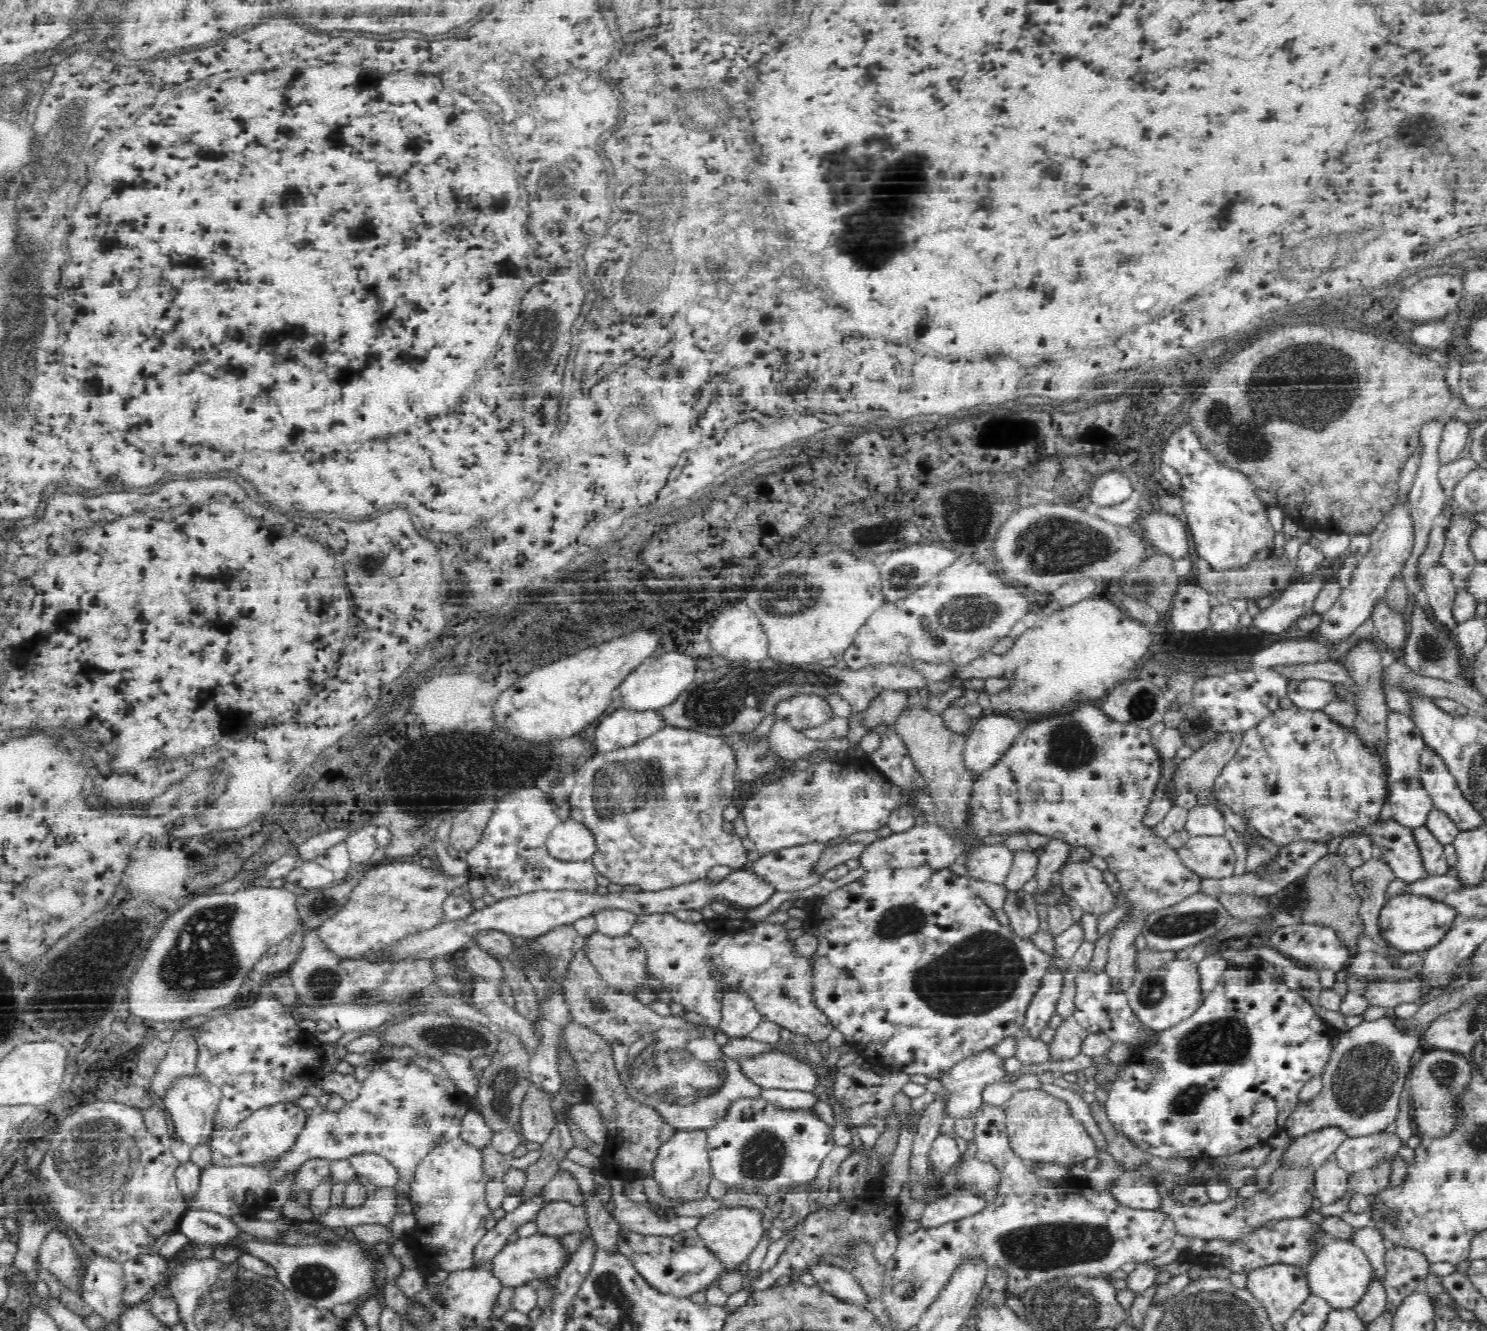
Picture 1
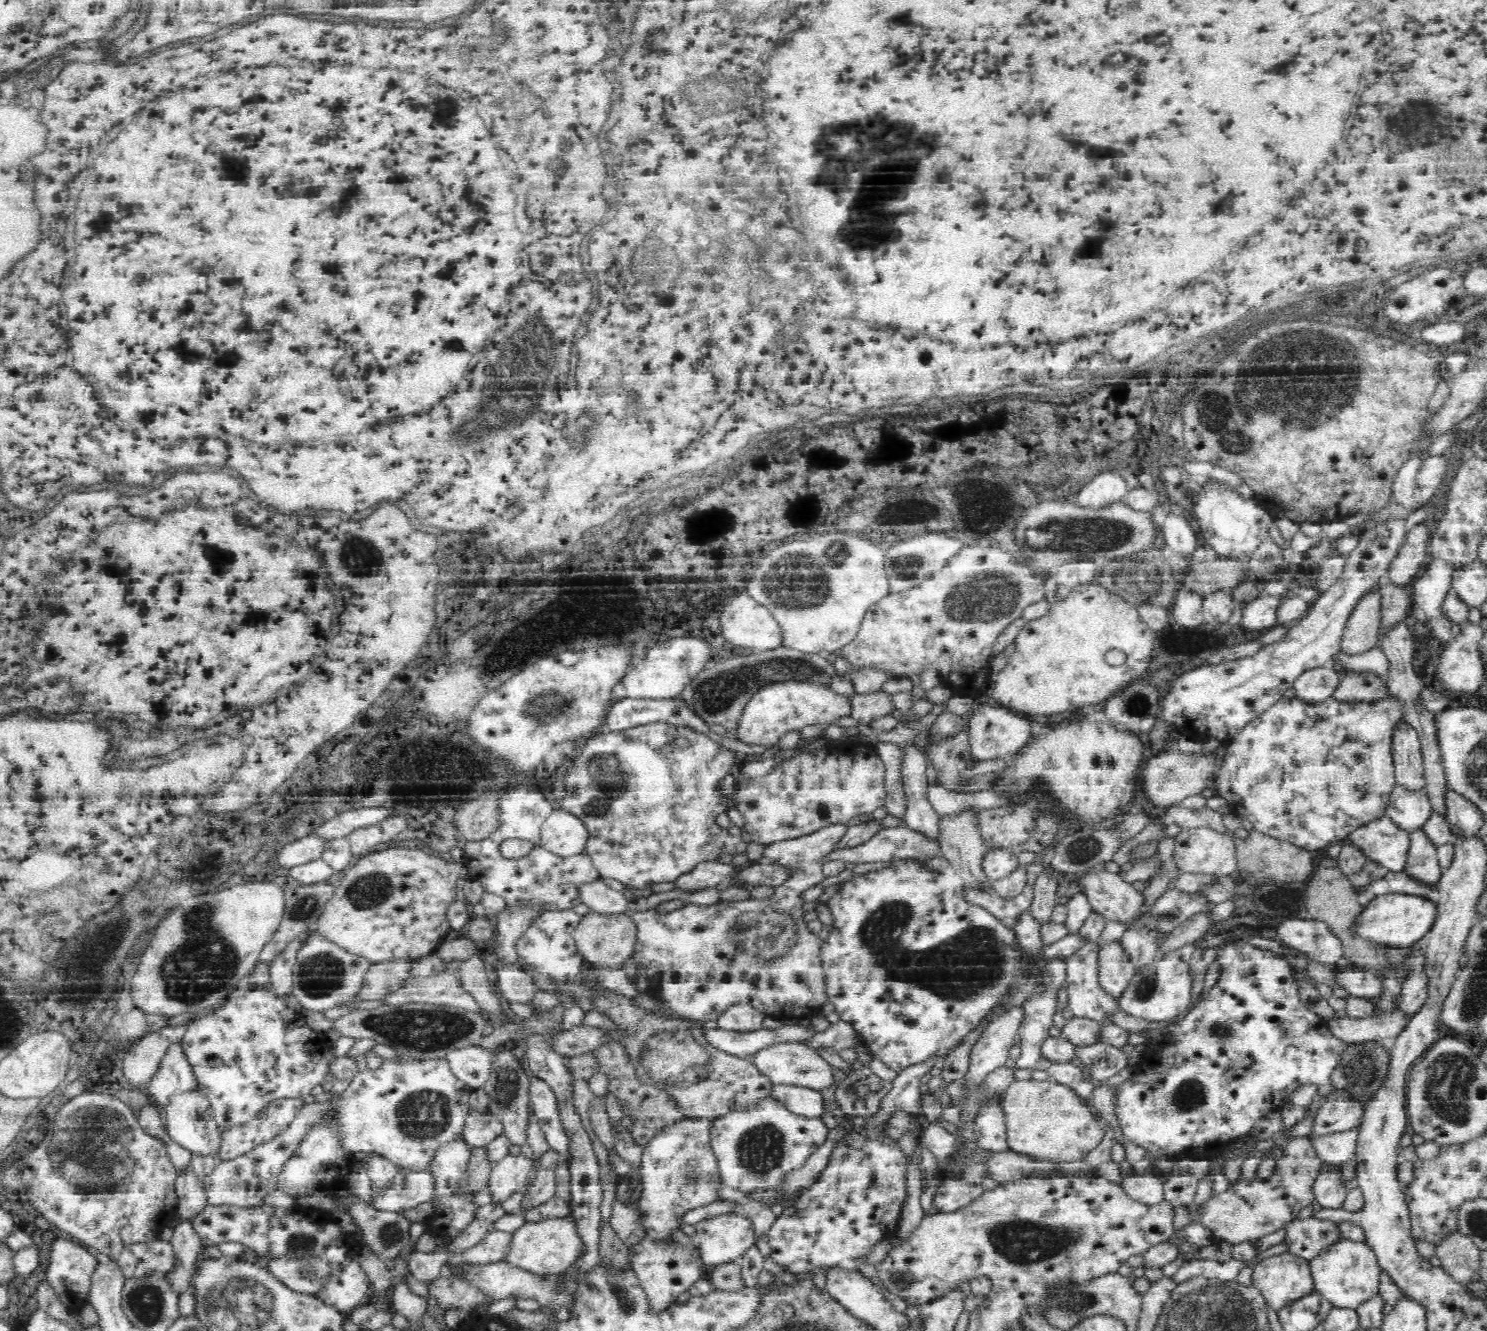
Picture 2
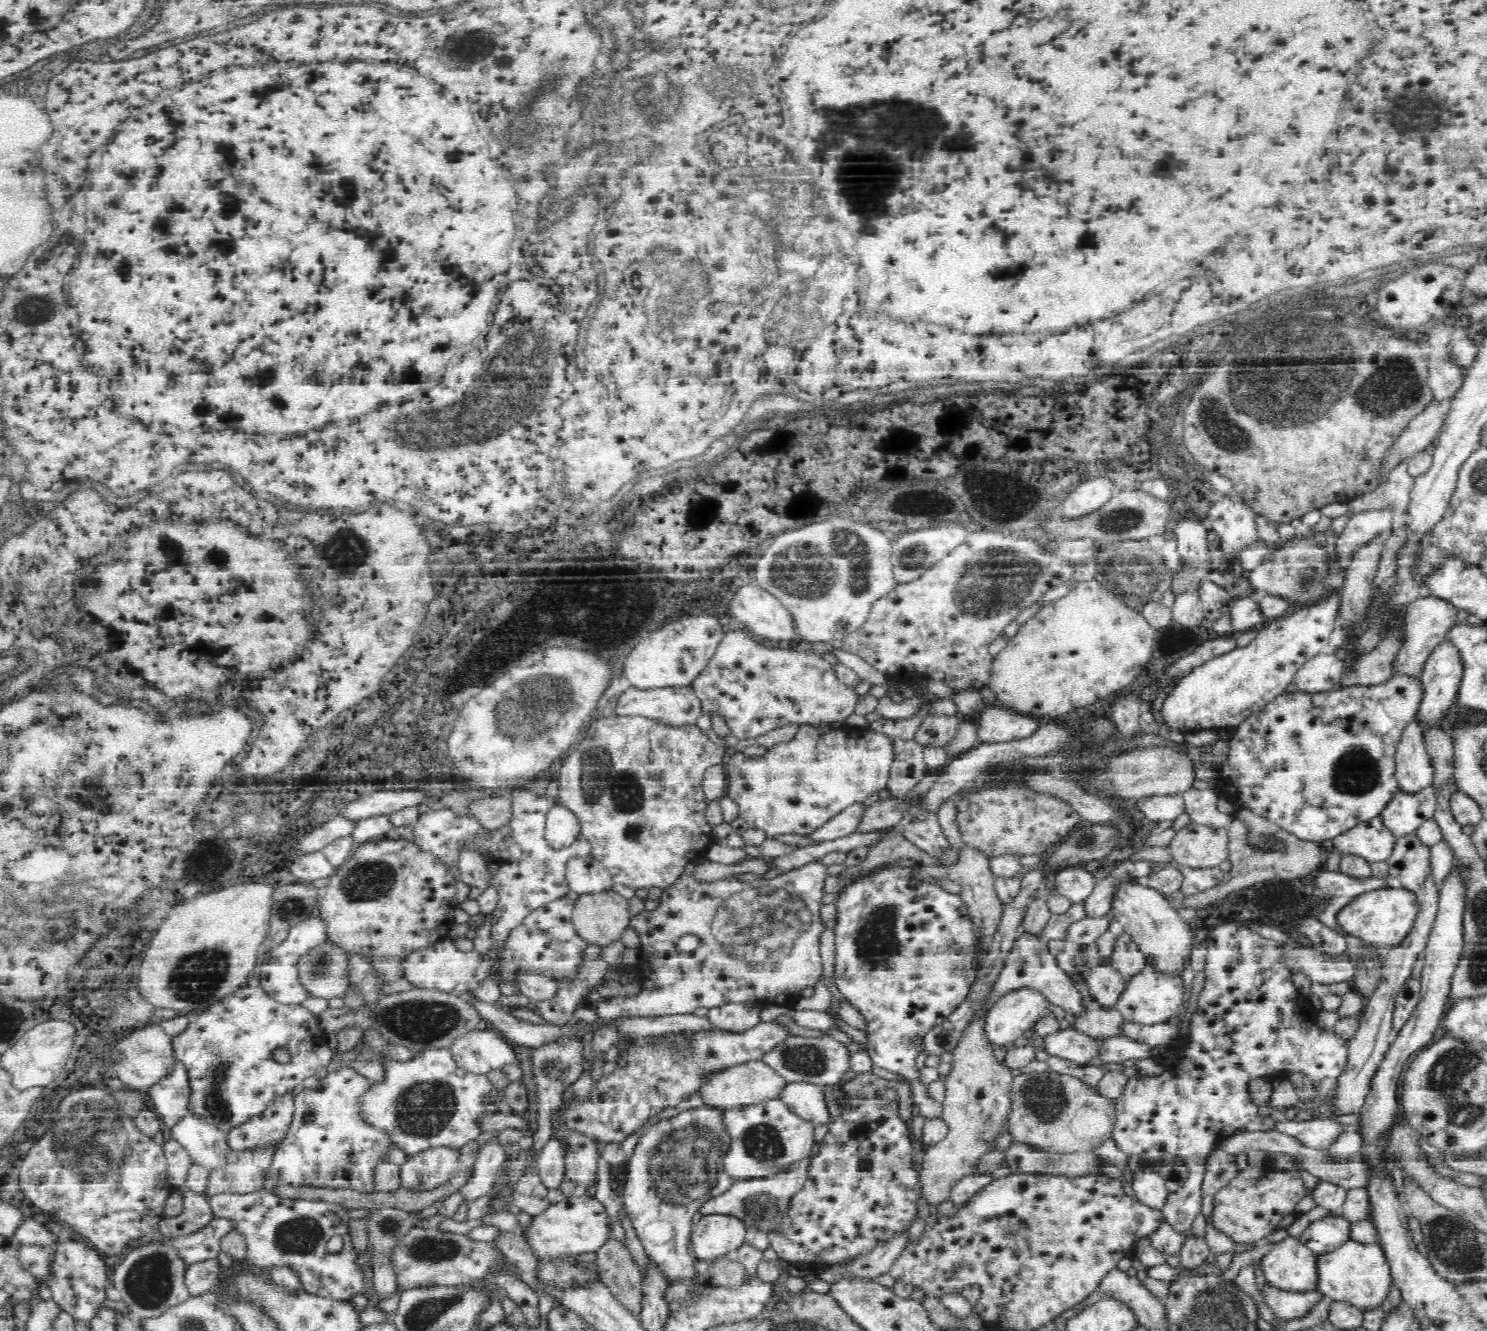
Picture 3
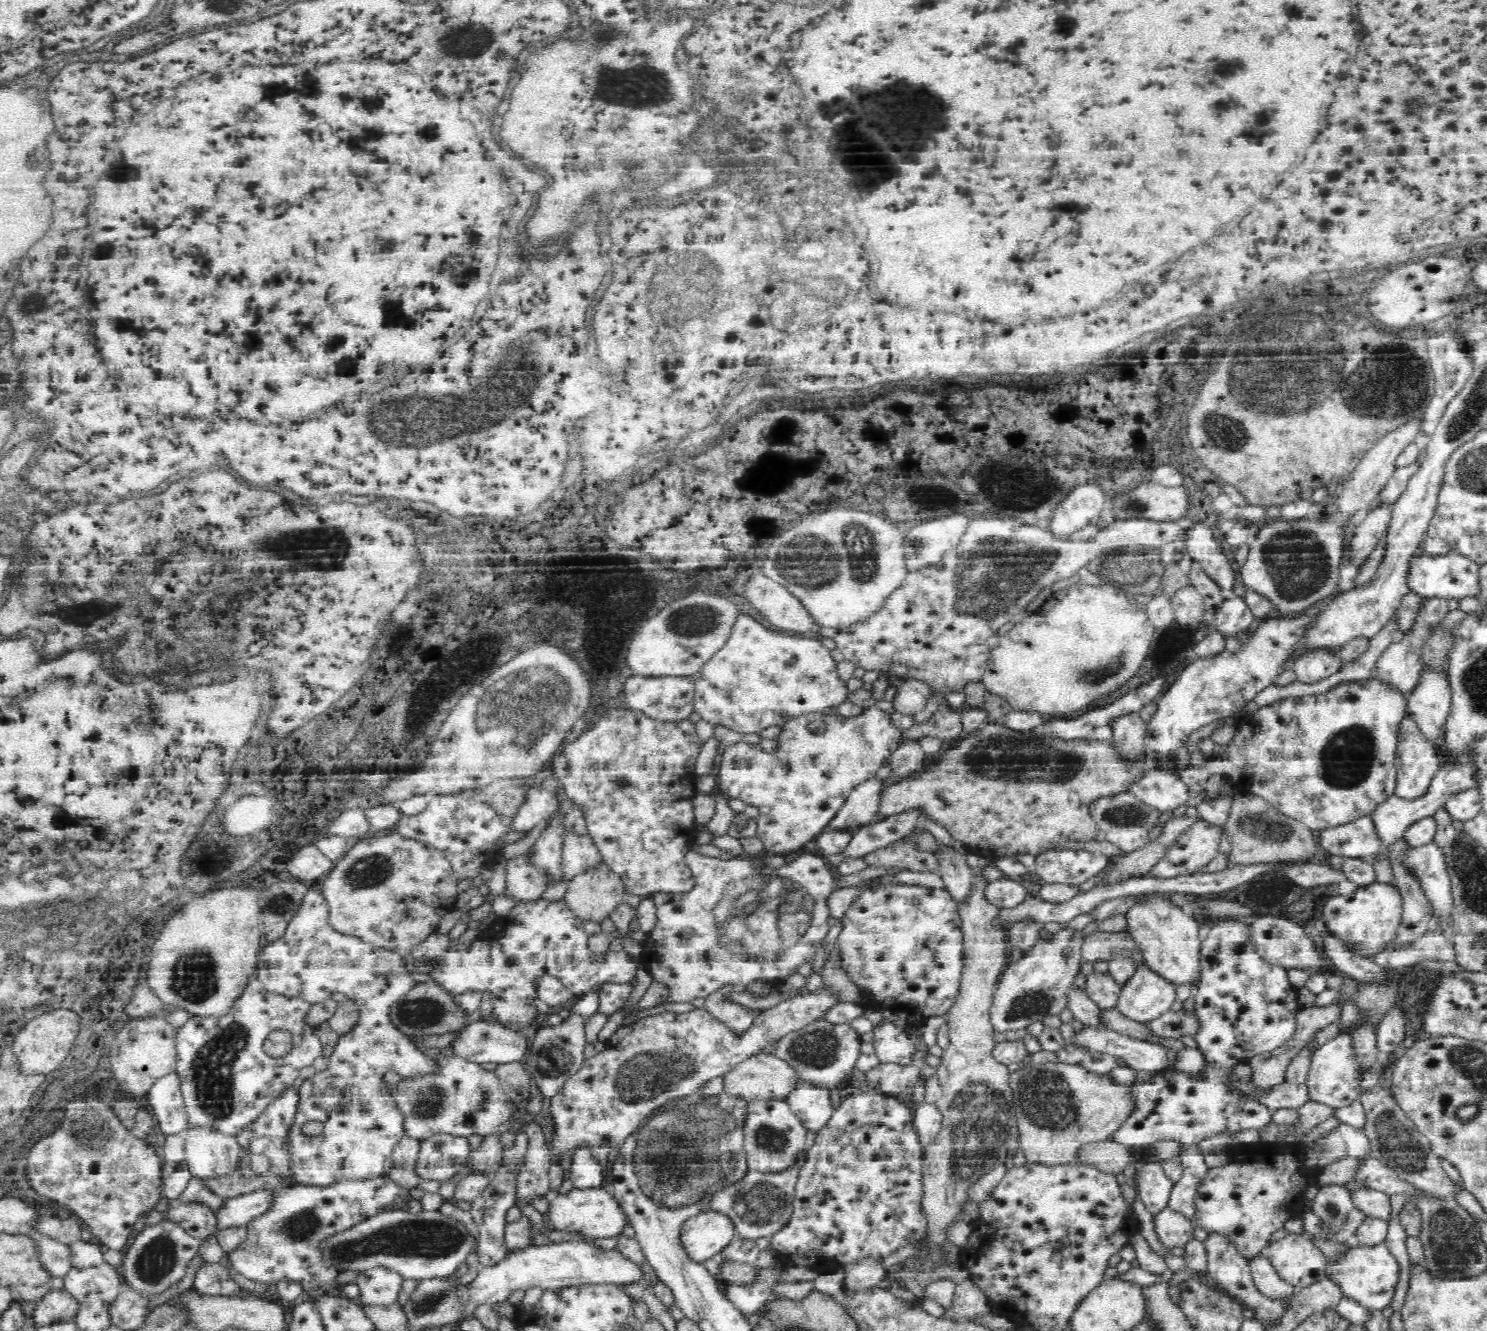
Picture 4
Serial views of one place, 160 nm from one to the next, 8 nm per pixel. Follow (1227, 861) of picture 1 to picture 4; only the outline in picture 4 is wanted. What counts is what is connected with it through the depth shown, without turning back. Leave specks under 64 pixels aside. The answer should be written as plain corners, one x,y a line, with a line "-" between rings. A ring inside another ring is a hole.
1206,820
1193,822
1166,846
1165,858
1191,874
1219,855
1223,838
1222,825

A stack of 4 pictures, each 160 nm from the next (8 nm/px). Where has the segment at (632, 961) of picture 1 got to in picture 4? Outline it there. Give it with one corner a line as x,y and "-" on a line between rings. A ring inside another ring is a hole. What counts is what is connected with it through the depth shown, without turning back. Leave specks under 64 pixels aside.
605,863
595,871
588,871
567,882
563,899
581,924
610,920
616,908
625,902
626,889
622,881
606,868

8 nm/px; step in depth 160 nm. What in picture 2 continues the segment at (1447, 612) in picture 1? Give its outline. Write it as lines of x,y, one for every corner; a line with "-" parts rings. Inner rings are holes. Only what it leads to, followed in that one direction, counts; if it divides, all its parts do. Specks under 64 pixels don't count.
1429,558
1423,574
1414,580
1415,612
1432,627
1433,635
1441,642
1452,641
1459,624
1444,615
1445,598
1452,592
1455,568
1440,559

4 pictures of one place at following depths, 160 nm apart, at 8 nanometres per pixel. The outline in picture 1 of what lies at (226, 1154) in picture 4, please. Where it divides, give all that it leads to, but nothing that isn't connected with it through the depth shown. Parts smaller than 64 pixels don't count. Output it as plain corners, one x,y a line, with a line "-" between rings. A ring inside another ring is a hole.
199,1072
192,1074
180,1074
174,1078
174,1082
168,1086
165,1096
162,1097
166,1111
172,1115
177,1139
183,1141
193,1148
199,1143
208,1144
211,1133
214,1130
213,1121
218,1112
218,1106
222,1102
221,1086
210,1082

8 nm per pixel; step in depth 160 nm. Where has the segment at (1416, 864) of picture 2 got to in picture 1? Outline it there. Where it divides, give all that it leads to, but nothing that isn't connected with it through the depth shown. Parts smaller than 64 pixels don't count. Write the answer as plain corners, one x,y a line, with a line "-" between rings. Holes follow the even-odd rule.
1426,825
1419,826
1412,831
1425,859
1426,870
1429,870
1432,876
1449,873
1450,865
1444,854
1444,845
1438,840
1438,837
1434,836

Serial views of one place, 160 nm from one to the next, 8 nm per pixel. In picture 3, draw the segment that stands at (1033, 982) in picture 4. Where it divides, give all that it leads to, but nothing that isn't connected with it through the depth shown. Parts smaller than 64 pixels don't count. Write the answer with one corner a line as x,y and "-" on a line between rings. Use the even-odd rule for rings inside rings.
1024,989
1012,993
1003,1001
997,1002
997,1005
989,1010
984,1018
983,1036
986,1039
986,1045
994,1052
996,1049
1006,1048
1010,1043
1018,1040
1023,1032
1032,1027
1037,1021
1049,1012
1049,1002
1038,993

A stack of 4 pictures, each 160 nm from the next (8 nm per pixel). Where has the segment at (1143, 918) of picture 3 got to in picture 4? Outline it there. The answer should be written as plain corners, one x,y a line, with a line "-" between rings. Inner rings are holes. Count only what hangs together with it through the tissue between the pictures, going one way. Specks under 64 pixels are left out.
1142,892
1130,896
1131,908
1126,912
1126,926
1130,938
1139,948
1142,962
1177,985
1192,983
1201,971
1200,928
1193,916
1188,916
1182,907
1173,901
1173,895
1166,892

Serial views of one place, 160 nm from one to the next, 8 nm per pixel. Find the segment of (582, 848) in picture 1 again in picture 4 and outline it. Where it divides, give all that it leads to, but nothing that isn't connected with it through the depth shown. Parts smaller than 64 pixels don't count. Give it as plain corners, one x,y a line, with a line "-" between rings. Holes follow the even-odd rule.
563,800
558,807
558,814
560,816
552,817
550,824
540,833
531,848
531,852
533,852
531,859
540,868
549,870
558,880
563,880
560,862
564,835
566,834
564,814
572,808
572,804

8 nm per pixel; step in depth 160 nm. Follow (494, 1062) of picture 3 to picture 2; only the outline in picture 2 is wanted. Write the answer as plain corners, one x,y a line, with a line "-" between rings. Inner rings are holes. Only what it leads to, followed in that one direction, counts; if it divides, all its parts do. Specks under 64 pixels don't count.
478,1046
452,1051
445,1059
452,1075
471,1091
481,1088
488,1080
492,1053
482,1051

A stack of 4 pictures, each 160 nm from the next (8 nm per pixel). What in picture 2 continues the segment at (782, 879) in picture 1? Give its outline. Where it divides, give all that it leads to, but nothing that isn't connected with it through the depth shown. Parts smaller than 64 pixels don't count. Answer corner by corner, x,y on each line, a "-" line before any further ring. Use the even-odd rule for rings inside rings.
845,825
829,826
806,837
788,839
765,846
758,862
788,870
787,880
773,888
774,894
770,899
762,902
751,898
735,903
726,902
720,914
718,914
718,908
704,908
698,905
686,905
683,909
665,915
658,915
656,907
650,910
634,910
629,913
631,921
638,929
634,964
647,968
649,980
660,984
659,991
657,991
660,1001
671,1008
678,1022
717,1021
726,1007
736,1002
748,1002
764,1016
773,1016
784,1019
786,1022
809,1021
814,1014
820,1014
822,1006
828,1000
826,985
823,984
822,963
820,963
822,941
818,936
818,931
810,931
809,926
803,922
801,894
827,877
823,873
825,859
834,851
836,842
842,838
845,829
-
728,950
734,960
738,960
736,952
744,956
740,956
740,962
710,962
712,960
710,952
714,954
714,952
728,952

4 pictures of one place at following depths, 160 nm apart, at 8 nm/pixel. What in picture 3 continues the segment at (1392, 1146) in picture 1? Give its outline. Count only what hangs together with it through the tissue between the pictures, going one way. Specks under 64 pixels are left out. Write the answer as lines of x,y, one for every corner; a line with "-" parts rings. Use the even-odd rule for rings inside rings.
1312,1119
1306,1121
1277,1120
1272,1132
1294,1136
1301,1144
1316,1151
1329,1152
1334,1144
1348,1134
1346,1126
1336,1120

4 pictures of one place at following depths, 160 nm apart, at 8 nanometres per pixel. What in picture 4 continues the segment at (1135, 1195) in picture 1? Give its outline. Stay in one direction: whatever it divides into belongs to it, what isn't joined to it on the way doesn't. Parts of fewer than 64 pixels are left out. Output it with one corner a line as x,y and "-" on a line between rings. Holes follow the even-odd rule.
1144,1163
1137,1175
1134,1184
1138,1188
1137,1195
1148,1212
1156,1215
1167,1207
1174,1183
1166,1177
1160,1163

